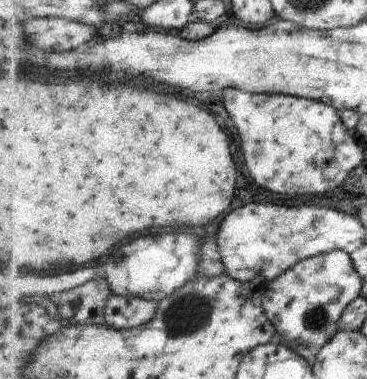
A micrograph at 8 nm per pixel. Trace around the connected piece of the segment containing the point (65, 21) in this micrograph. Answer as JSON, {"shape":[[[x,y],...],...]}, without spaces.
{"shape":[[[38,18],[24,23],[32,44],[44,51],[72,51],[90,43],[98,29],[68,18]]]}

